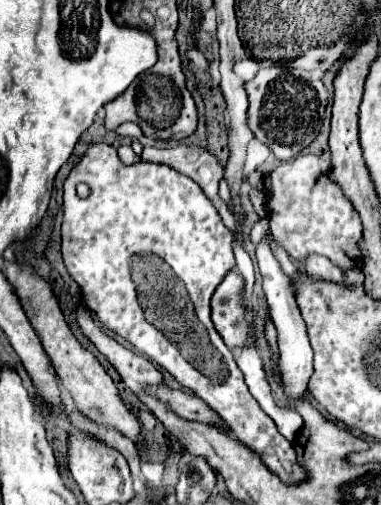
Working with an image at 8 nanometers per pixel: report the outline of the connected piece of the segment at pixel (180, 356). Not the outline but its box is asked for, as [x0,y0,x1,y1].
[62,143,308,485]

